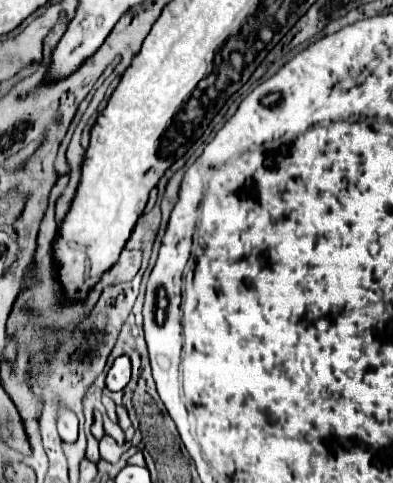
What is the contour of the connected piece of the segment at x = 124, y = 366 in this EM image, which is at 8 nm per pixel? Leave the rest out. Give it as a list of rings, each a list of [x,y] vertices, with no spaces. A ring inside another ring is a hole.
[[[119,356],[113,362],[113,366],[111,366],[109,374],[107,374],[105,384],[107,384],[107,388],[111,392],[119,392],[119,390],[123,390],[127,386],[129,378],[131,378],[131,362],[129,362],[127,356]]]

